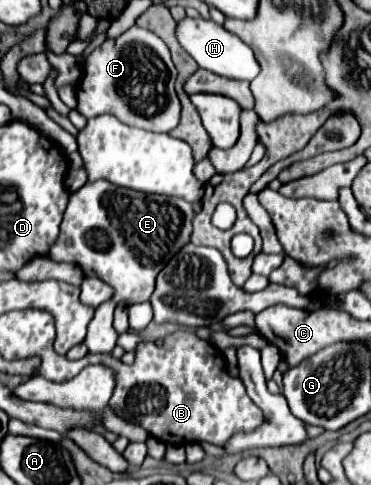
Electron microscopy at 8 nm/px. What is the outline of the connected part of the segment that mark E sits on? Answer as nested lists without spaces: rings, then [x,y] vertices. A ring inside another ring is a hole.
[[[109,181],[87,183],[71,195],[63,215],[61,233],[49,249],[49,257],[75,263],[87,277],[93,273],[113,287],[113,297],[95,309],[95,317],[89,323],[89,333],[85,337],[89,353],[109,353],[117,345],[119,333],[113,329],[115,307],[119,303],[131,305],[149,301],[155,291],[155,279],[167,265],[167,261],[133,261],[133,257],[173,257],[179,253],[181,247],[189,243],[193,215],[193,205],[185,199],[123,189]],[[93,229],[106,229],[108,236],[113,238],[103,239],[107,237],[105,231],[88,233]]]

